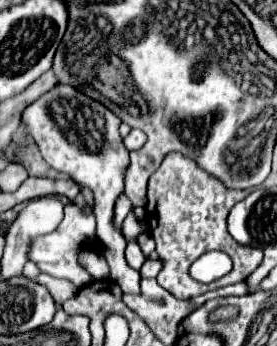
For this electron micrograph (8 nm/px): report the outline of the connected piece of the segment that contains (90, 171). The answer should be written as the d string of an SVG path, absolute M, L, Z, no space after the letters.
M57 84L43 96L39 96L33 104L29 104L21 116L25 130L23 142L35 144L43 156L43 160L55 168L57 172L67 174L77 184L89 186L95 194L95 218L97 218L97 240L101 242L103 256L111 270L111 280L121 286L123 292L137 294L139 292L139 272L133 270L125 262L125 246L127 240L113 226L113 206L119 194L123 194L123 178L129 166L129 152L123 146L123 138L119 134L121 120L105 108L101 102L89 98L81 90L69 84Z

